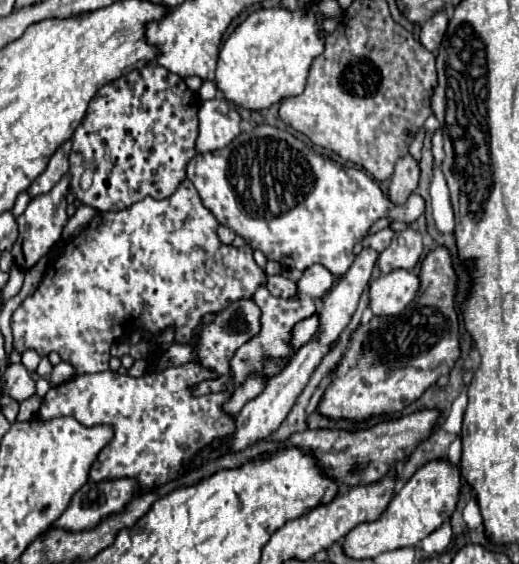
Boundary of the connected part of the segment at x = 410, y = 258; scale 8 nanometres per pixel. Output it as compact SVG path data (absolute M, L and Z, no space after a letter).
M404 229L394 233L392 243L380 253L378 267L382 273L392 269L414 269L422 255L422 235L414 229Z

